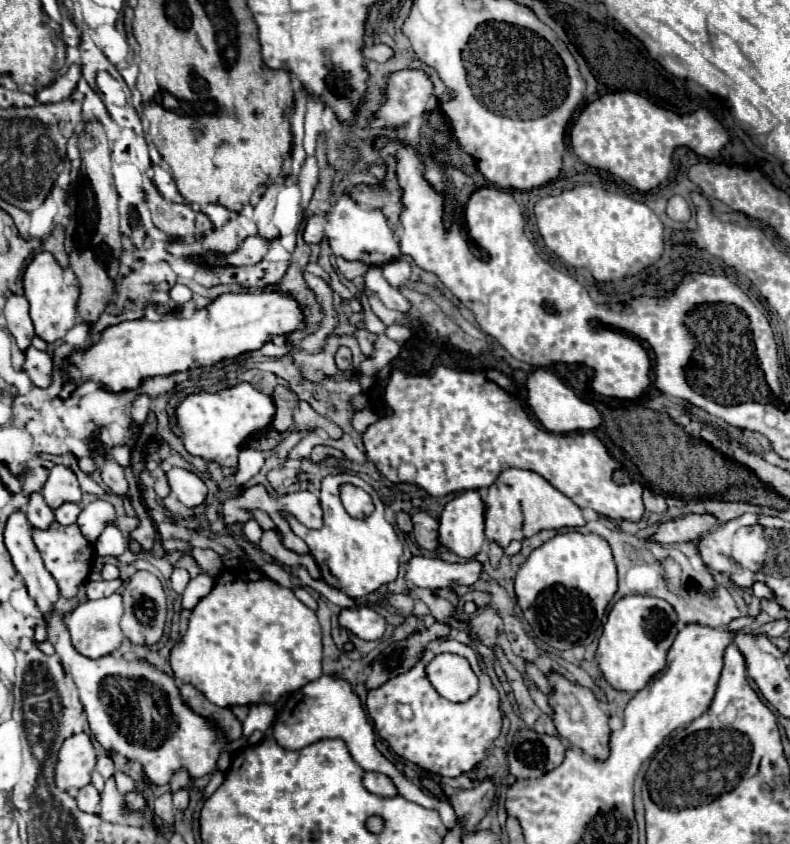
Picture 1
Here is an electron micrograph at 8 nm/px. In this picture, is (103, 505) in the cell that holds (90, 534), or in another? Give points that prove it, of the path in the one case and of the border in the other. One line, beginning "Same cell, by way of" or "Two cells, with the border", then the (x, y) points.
Same cell, by way of (91, 517)

